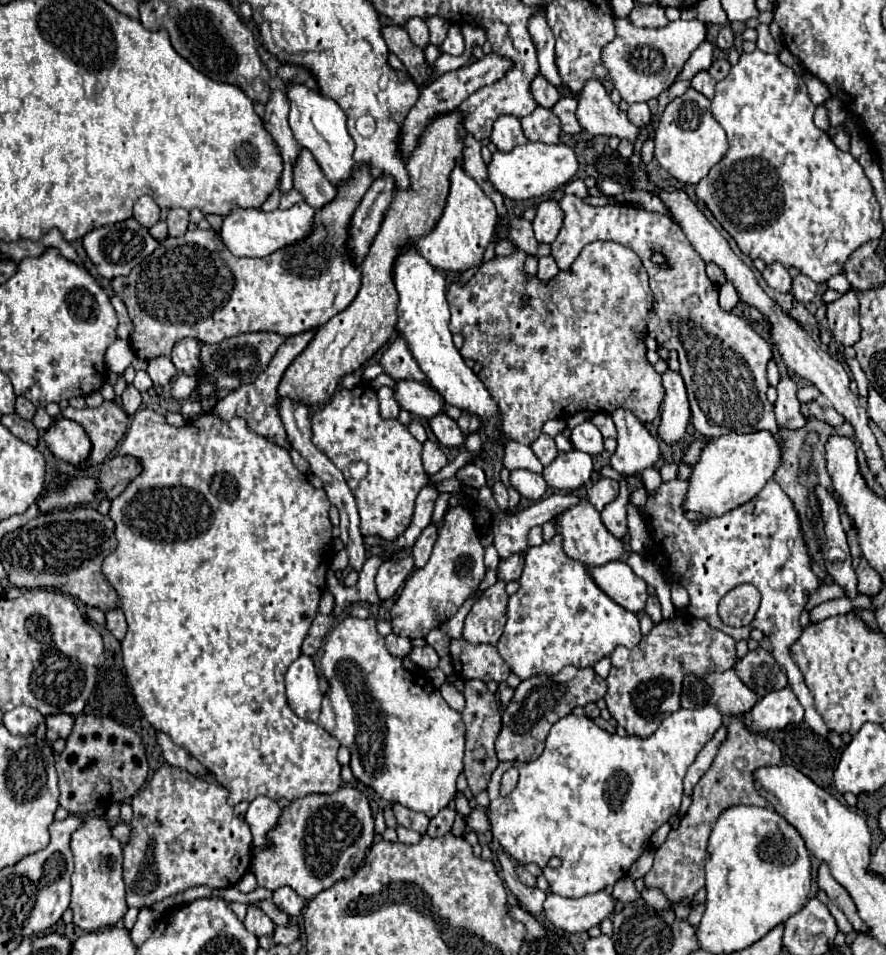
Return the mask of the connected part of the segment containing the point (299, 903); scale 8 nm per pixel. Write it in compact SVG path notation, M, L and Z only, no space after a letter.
M281 886L273 892L273 904L283 910L289 918L299 918L305 908L305 900L289 886Z

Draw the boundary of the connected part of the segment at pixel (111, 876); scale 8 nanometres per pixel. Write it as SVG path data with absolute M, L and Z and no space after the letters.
M103 816L87 818L85 826L73 834L71 850L75 858L75 872L71 876L73 924L85 932L115 926L127 912L127 904L125 904L125 884L121 876L123 874L121 844L117 838L113 838L107 820Z

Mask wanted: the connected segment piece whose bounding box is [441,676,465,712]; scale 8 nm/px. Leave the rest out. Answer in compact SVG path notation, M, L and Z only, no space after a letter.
M449 676L449 678L447 678L447 682L441 686L441 696L445 698L445 702L447 702L453 710L463 712L463 708L465 708L465 698L463 698L463 694L461 694L461 692L453 690L453 686L449 684L449 682L453 682L453 680L457 680L457 676Z

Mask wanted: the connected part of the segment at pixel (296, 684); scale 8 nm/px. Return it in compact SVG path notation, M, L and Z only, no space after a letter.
M299 656L285 674L287 700L291 710L309 722L317 722L321 712L323 694L319 690L319 678L309 656Z

